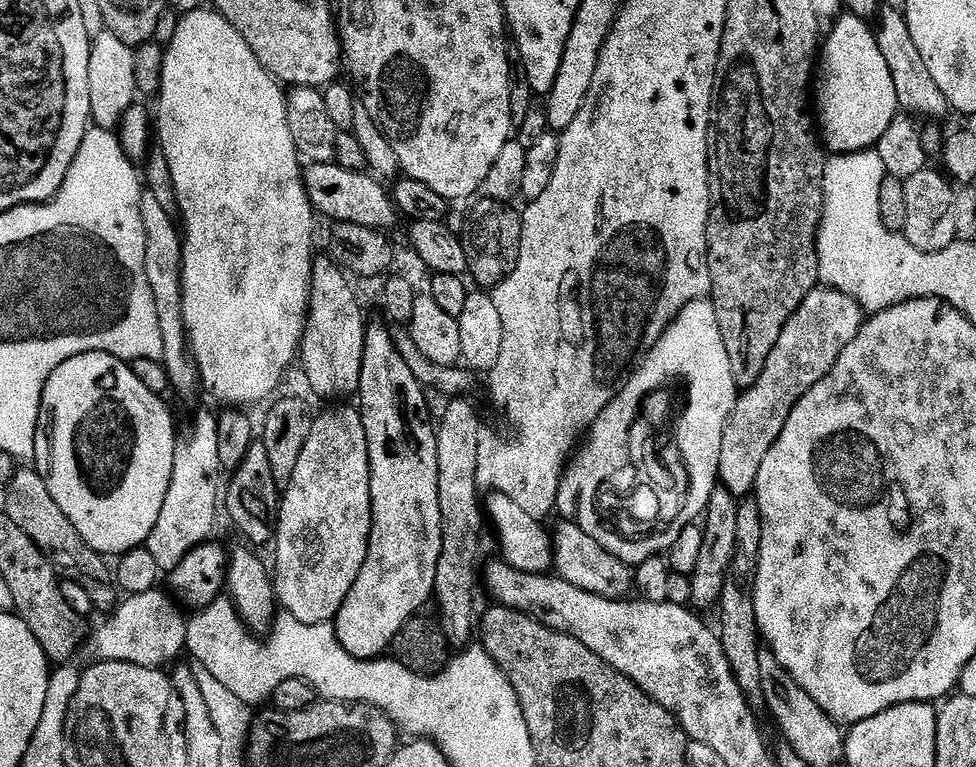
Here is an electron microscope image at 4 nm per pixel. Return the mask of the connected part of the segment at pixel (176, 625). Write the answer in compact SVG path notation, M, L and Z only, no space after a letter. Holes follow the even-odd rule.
M161 589L123 599L113 614L97 631L90 645L97 661L125 661L143 668L162 668L187 649L188 620L169 593ZM125 600L125 601L124 601Z

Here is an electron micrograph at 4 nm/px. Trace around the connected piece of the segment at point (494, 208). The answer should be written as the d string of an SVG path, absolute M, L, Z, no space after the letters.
M489 198L482 200L464 224L462 241L468 259L467 275L473 276L481 289L491 290L497 288L516 269L522 246L524 217L507 203L496 203Z

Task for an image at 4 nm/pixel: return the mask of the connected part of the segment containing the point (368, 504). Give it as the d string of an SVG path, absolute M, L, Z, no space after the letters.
M355 407L340 408L337 412L324 412L315 417L310 438L299 455L298 466L295 467L293 477L287 487L283 489L280 507L278 509L280 520L276 523L276 568L274 564L274 583L276 585L276 598L279 607L285 613L303 624L332 624L342 610L342 604L350 594L354 582L358 582L358 574L362 570L362 562L366 562L370 530L372 529L372 499L370 498L370 462L368 461L368 443L366 442L366 426L362 426L362 418Z

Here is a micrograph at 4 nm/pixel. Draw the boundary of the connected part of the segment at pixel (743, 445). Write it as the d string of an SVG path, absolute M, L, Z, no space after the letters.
M817 288L803 300L802 306L783 328L782 337L766 360L762 378L739 393L736 408L722 434L722 454L718 458L719 483L737 498L751 497L756 487L758 470L766 454L778 442L794 406L838 362L846 346L857 337L864 321L860 304L836 289Z

